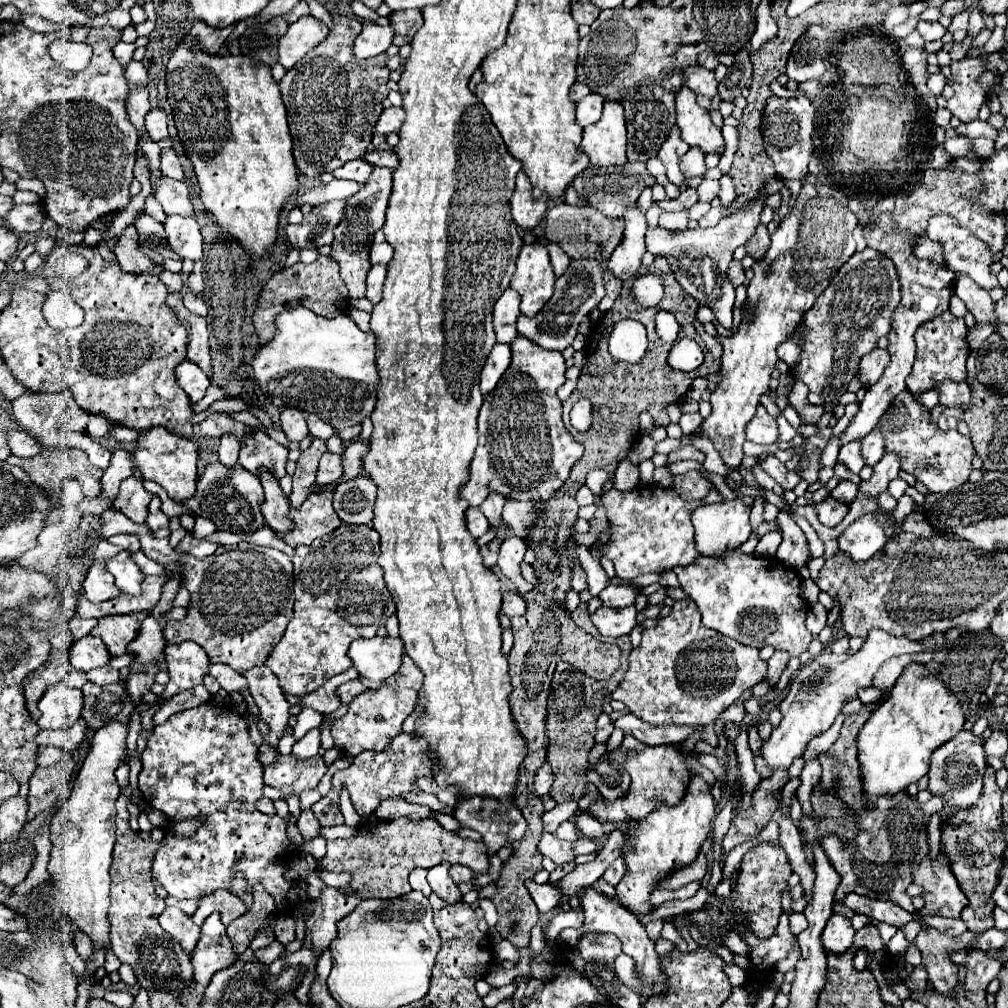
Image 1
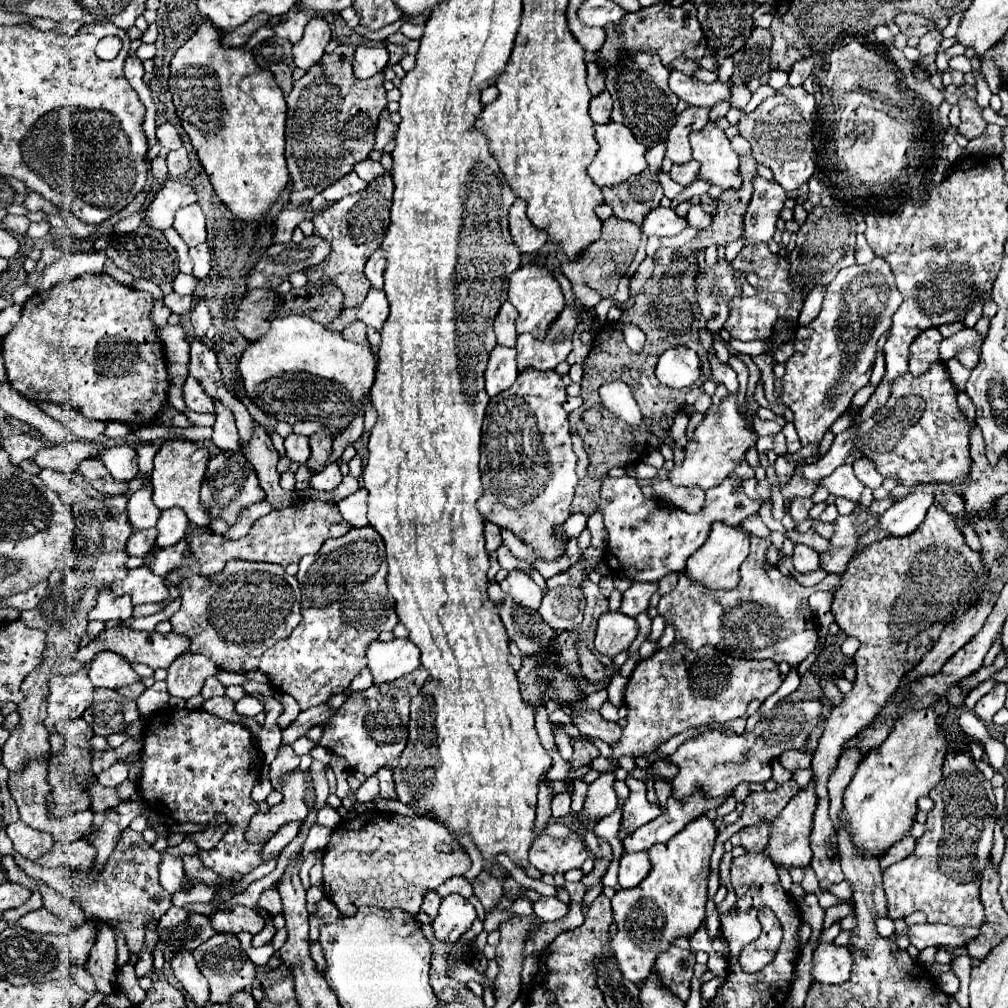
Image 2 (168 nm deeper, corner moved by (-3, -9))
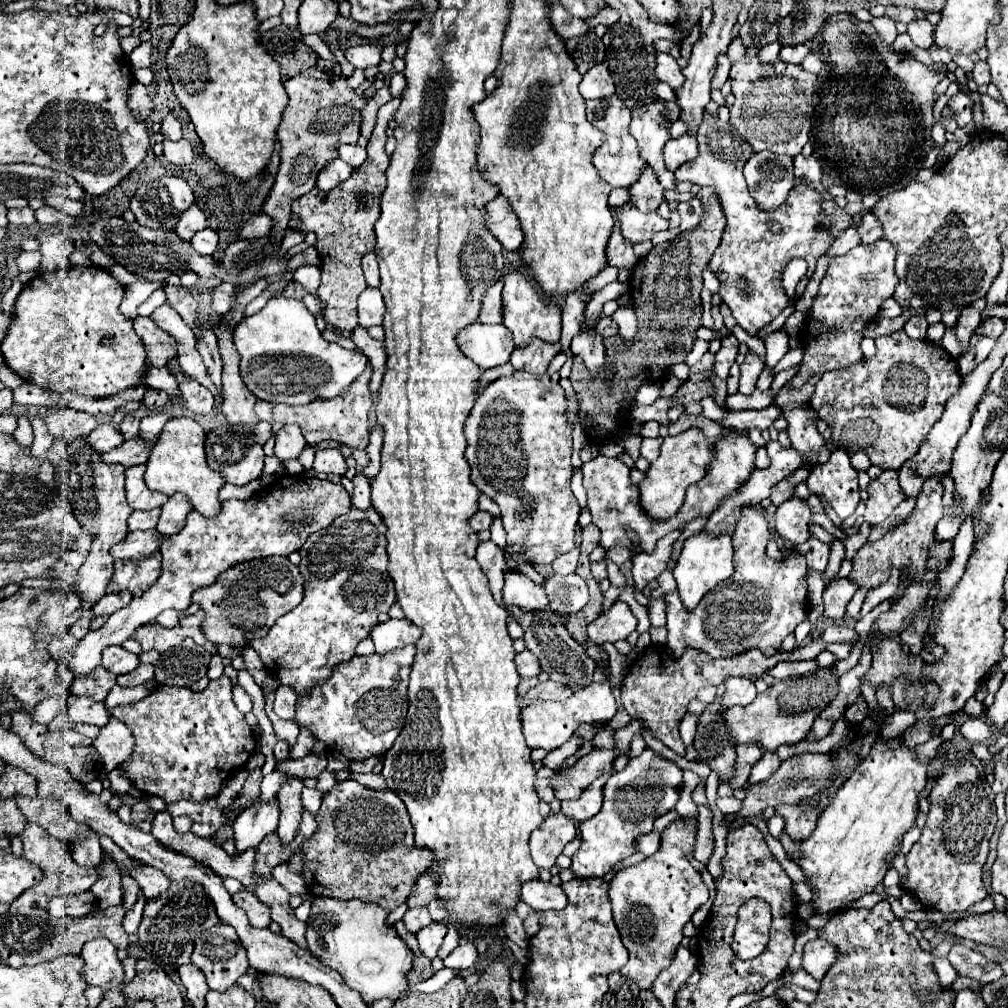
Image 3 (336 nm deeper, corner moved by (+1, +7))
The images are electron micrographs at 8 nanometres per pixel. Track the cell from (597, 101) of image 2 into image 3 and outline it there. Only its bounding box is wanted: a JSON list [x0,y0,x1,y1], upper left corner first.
[581,64,615,100]

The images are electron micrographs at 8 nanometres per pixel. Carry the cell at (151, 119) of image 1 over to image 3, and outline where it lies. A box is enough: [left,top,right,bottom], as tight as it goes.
[161,114,181,142]

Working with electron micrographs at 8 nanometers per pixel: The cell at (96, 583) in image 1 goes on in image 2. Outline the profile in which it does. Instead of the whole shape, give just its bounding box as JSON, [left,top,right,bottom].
[89,586,133,622]

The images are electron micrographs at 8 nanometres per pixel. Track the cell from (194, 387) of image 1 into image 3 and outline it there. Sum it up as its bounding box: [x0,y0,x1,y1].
[179,380,213,414]

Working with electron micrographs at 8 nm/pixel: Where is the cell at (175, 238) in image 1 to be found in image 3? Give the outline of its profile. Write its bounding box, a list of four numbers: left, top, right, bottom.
[191,228,219,254]

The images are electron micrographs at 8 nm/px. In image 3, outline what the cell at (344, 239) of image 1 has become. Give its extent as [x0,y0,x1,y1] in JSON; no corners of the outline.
[291,98,401,330]

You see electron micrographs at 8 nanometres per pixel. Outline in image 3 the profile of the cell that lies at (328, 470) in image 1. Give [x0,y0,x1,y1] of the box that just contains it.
[313,450,347,476]

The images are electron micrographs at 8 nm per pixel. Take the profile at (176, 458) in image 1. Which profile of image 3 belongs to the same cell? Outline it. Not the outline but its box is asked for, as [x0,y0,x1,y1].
[145,418,225,518]

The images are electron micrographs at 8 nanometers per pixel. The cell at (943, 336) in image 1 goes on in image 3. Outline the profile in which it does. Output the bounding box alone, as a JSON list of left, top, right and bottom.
[905,316,927,340]

